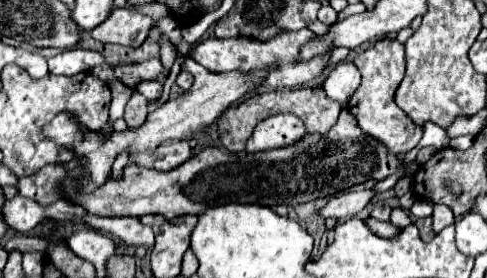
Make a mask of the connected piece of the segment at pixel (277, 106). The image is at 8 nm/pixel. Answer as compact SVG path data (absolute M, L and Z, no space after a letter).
M296 88L296 90L268 90L262 94L254 94L252 98L244 100L238 106L232 106L228 110L224 110L218 118L218 132L220 132L220 140L222 144L230 150L230 152L240 152L246 146L246 140L252 136L254 126L258 122L262 122L268 116L280 114L280 112L290 112L296 114L304 124L308 132L318 132L324 134L330 130L330 126L338 120L340 114L340 104L330 100L326 96L326 92L322 88Z

